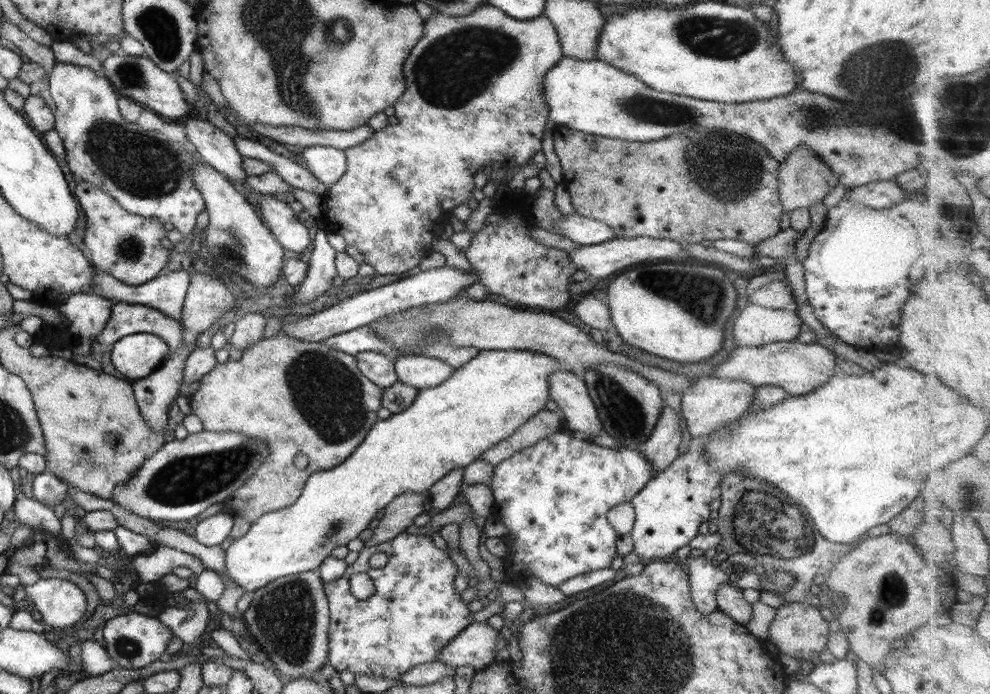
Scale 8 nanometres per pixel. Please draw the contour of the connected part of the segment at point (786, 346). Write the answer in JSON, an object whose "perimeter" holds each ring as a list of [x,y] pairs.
{"perimeter":[[[820,341],[812,343],[774,342],[758,347],[734,348],[729,357],[713,368],[710,376],[745,381],[753,386],[777,386],[789,396],[804,395],[825,384],[837,372],[837,357]]]}

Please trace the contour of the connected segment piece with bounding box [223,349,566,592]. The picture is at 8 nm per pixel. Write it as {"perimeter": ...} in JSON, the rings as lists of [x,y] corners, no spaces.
{"perimeter":[[[480,350],[469,362],[453,369],[441,384],[419,389],[405,410],[376,420],[357,448],[337,466],[311,472],[293,505],[263,514],[247,533],[233,540],[224,551],[225,574],[243,592],[251,592],[272,580],[318,568],[335,547],[346,546],[373,525],[393,499],[405,492],[426,493],[447,472],[475,462],[485,450],[511,436],[530,416],[544,408],[549,398],[547,380],[555,370],[566,370],[566,366],[537,351]]]}

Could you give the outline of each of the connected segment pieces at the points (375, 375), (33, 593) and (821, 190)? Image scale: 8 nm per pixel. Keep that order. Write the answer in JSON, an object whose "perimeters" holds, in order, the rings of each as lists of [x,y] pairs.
{"perimeters":[[[[373,351],[358,352],[355,356],[359,372],[379,388],[397,382],[393,360]]],[[[39,577],[35,583],[23,588],[40,613],[41,623],[55,631],[77,625],[85,613],[85,594],[70,581]]],[[[800,145],[791,148],[785,154],[785,160],[779,163],[777,182],[779,204],[783,212],[789,212],[794,208],[807,209],[811,204],[820,202],[827,192],[837,186],[838,178],[833,176],[833,172],[827,168],[827,164],[819,156],[811,152],[811,148]]]]}

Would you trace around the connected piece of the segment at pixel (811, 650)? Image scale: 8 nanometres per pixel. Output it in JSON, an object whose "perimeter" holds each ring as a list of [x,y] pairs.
{"perimeter":[[[787,603],[776,608],[776,614],[770,623],[766,638],[771,640],[779,654],[791,656],[795,660],[807,660],[814,664],[821,664],[816,657],[823,648],[826,648],[828,636],[828,622],[821,618],[818,607],[803,603]]]}

